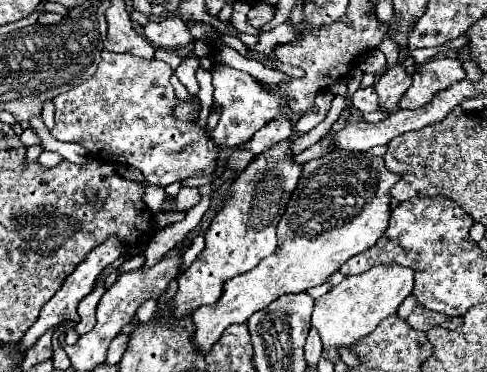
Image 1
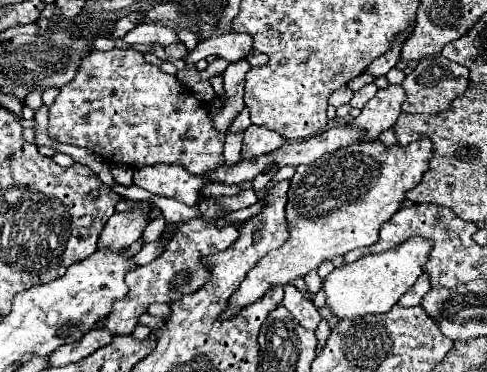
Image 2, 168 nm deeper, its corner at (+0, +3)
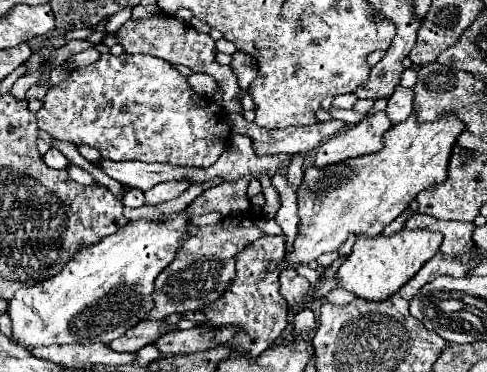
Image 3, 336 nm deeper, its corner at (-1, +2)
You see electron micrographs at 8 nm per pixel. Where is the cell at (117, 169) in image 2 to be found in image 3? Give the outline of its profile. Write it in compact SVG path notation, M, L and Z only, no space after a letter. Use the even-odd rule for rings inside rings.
M130 188L126 192L126 196L122 198L122 204L128 206L128 208L140 208L140 206L144 206L144 194L142 194L142 190Z

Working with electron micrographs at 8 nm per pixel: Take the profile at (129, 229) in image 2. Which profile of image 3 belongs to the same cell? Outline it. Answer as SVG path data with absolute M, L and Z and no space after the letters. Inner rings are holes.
M170 180L170 182L158 184L144 194L146 204L160 204L160 202L168 202L172 198L178 198L184 190L188 190L188 186L190 184L186 184L186 180Z

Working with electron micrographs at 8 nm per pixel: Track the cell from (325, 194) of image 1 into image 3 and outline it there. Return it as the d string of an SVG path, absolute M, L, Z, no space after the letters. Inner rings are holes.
M412 112L408 120L386 132L380 152L344 160L328 168L306 168L304 180L298 186L298 236L294 250L284 258L282 270L308 264L324 252L338 250L350 232L378 236L422 190L446 180L452 146L464 128L466 124L454 112L446 112L434 122L418 122L416 112Z

